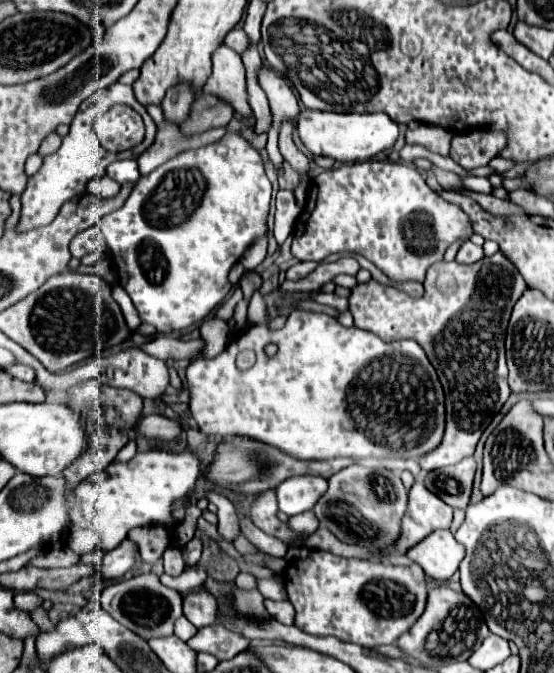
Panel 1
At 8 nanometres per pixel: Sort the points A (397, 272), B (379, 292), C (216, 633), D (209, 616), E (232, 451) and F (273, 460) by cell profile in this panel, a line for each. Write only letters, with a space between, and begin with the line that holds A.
A
B
C
D
E F

